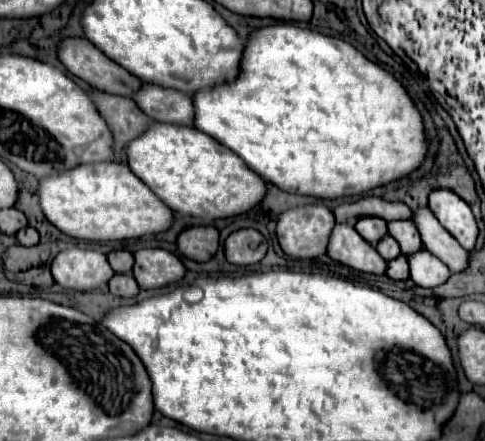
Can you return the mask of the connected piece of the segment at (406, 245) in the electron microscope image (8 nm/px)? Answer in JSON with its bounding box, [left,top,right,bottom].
[387,220,423,254]

